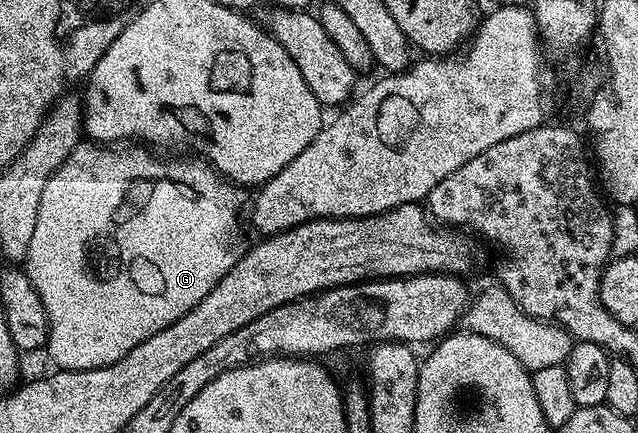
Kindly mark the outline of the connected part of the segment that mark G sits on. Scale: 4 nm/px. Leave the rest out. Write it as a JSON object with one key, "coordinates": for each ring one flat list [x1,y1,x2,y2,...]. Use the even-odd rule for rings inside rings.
{"coordinates":[[81,143,71,152,69,159,65,159,65,163,61,163,61,167,57,167,57,171,51,174,49,183,45,183,45,191,41,191,41,203,37,211,37,223,33,223,33,239,29,239,29,247,27,248,27,256,25,258,25,272,27,278,33,283,37,295,41,295,41,303,45,307,45,315,47,316,45,353,48,353,56,361,56,366,59,369,100,369,106,365,117,363,125,354,133,351,133,347,137,347,137,343,149,339,149,335,157,335,157,331,161,331,165,327,177,323,177,319,181,319,181,315,185,315,193,307,197,307,197,303,201,303,201,299,205,299,205,295,209,295,209,291,213,291,216,283,235,265,237,257,236,254,231,254,231,248,235,245,235,228,239,225,239,208,243,205,243,197,239,194,242,193,240,186,220,177,206,161,198,156,188,156,191,157,188,161,162,161,161,158,154,157,154,155,159,156,147,147,108,147,103,143]]}

